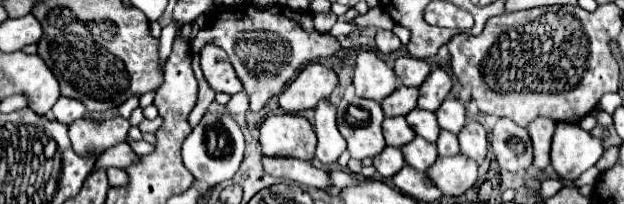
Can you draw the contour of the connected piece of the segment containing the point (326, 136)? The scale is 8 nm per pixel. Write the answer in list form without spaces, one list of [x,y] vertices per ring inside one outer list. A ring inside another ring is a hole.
[[[323,99],[315,107],[315,133],[319,139],[315,157],[323,165],[335,163],[347,145],[345,145],[345,139],[335,125],[335,105],[331,105],[329,99]]]

